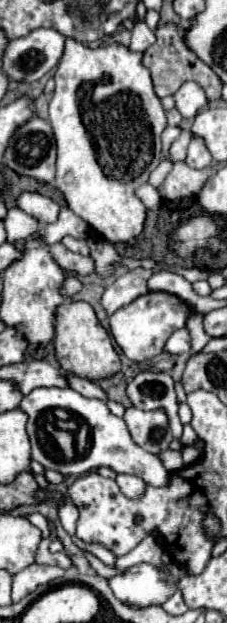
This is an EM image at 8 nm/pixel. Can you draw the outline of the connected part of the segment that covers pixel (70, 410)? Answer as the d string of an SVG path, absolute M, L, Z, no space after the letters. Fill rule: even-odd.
M36 388L22 398L18 408L28 414L26 430L32 444L32 460L40 462L46 470L82 476L110 466L118 474L142 478L148 486L162 488L170 484L170 470L164 468L158 456L148 454L132 442L124 420L114 416L106 402L84 398L72 388Z

